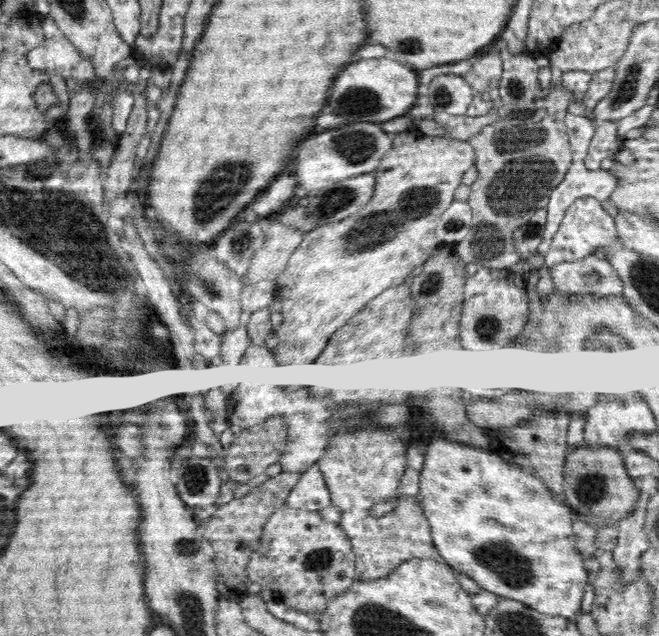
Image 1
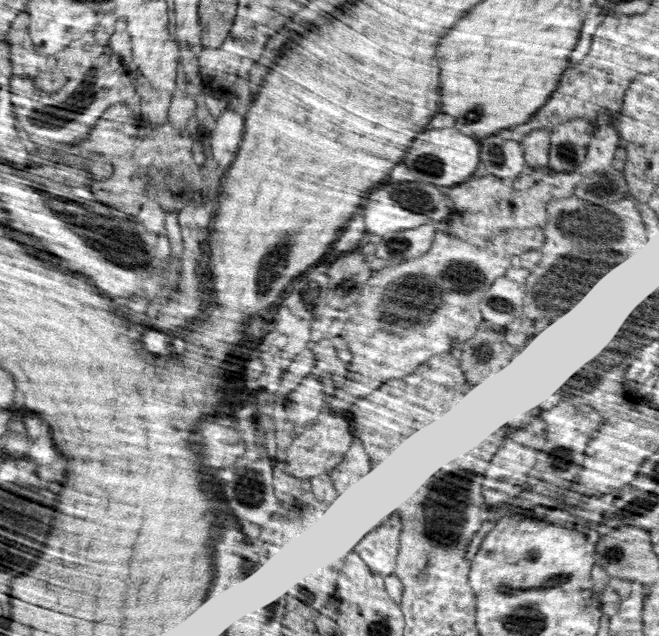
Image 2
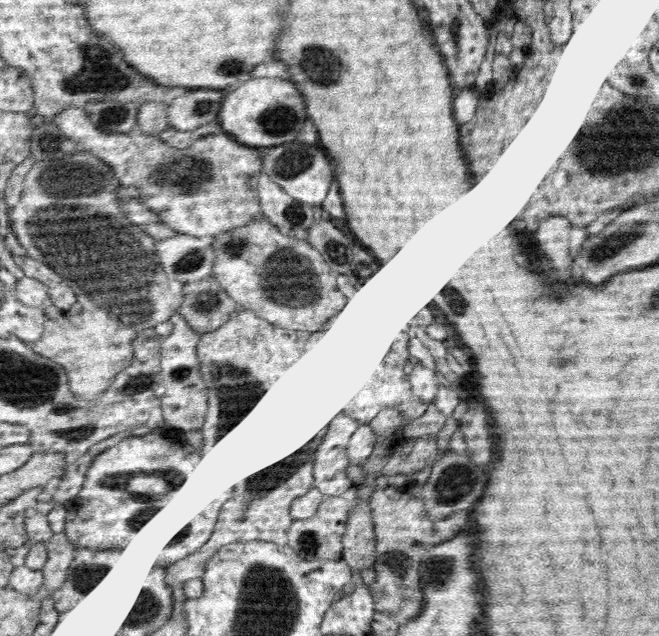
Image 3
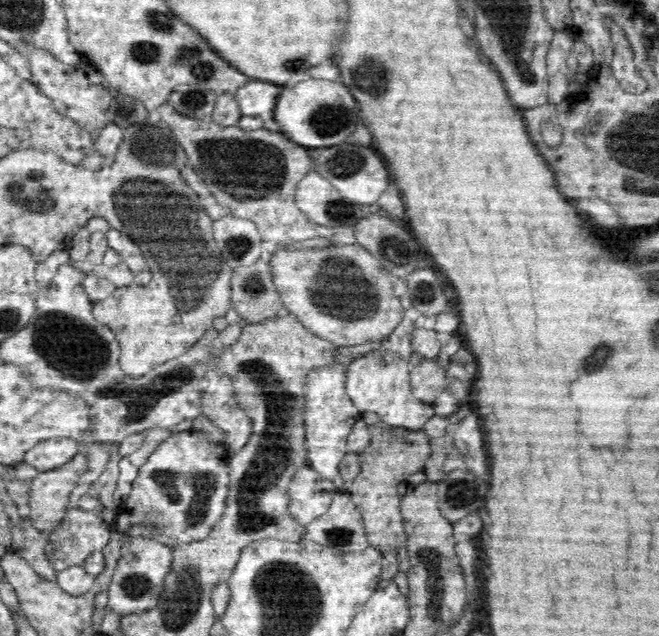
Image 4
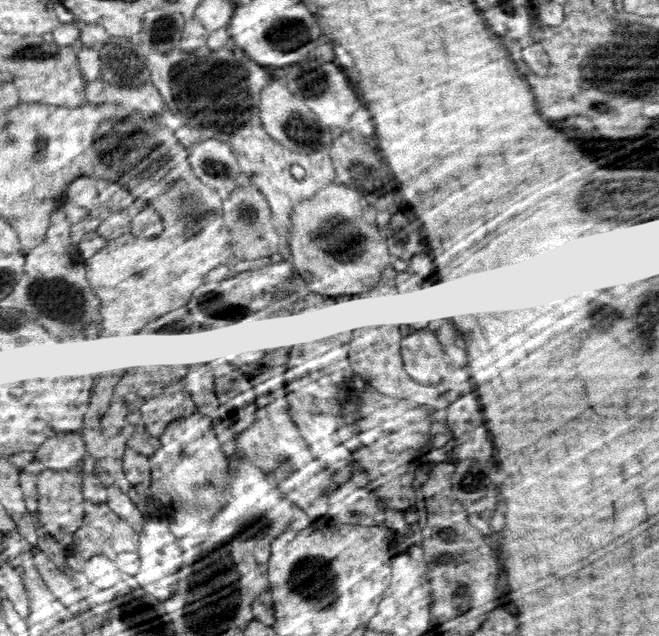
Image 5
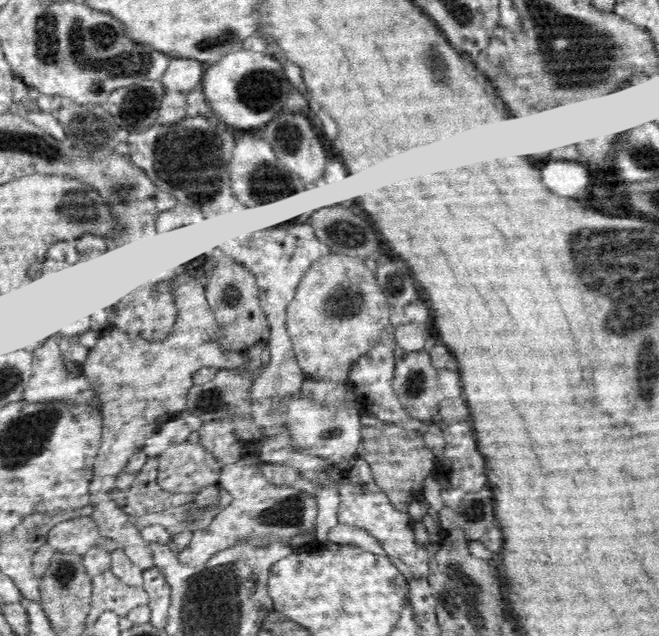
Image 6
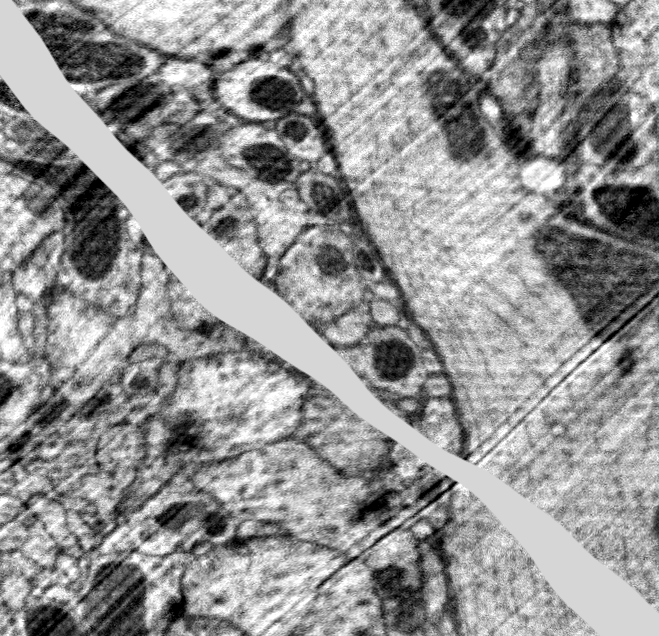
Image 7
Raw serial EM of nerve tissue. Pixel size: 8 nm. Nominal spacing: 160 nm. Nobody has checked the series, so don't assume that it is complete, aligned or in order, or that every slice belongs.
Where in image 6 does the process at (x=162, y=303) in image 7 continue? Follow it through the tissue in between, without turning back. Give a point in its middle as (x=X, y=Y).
(x=140, y=387)

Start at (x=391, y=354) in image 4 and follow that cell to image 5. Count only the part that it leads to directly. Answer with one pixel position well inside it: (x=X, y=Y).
(x=375, y=356)

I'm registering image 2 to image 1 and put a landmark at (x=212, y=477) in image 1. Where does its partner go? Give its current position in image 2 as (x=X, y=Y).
(x=263, y=484)

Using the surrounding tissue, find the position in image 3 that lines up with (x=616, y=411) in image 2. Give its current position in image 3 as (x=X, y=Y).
(x=98, y=339)

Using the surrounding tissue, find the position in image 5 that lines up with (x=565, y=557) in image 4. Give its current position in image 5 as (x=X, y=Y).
(x=590, y=537)

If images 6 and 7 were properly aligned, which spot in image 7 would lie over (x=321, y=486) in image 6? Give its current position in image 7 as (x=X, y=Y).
(x=248, y=478)

